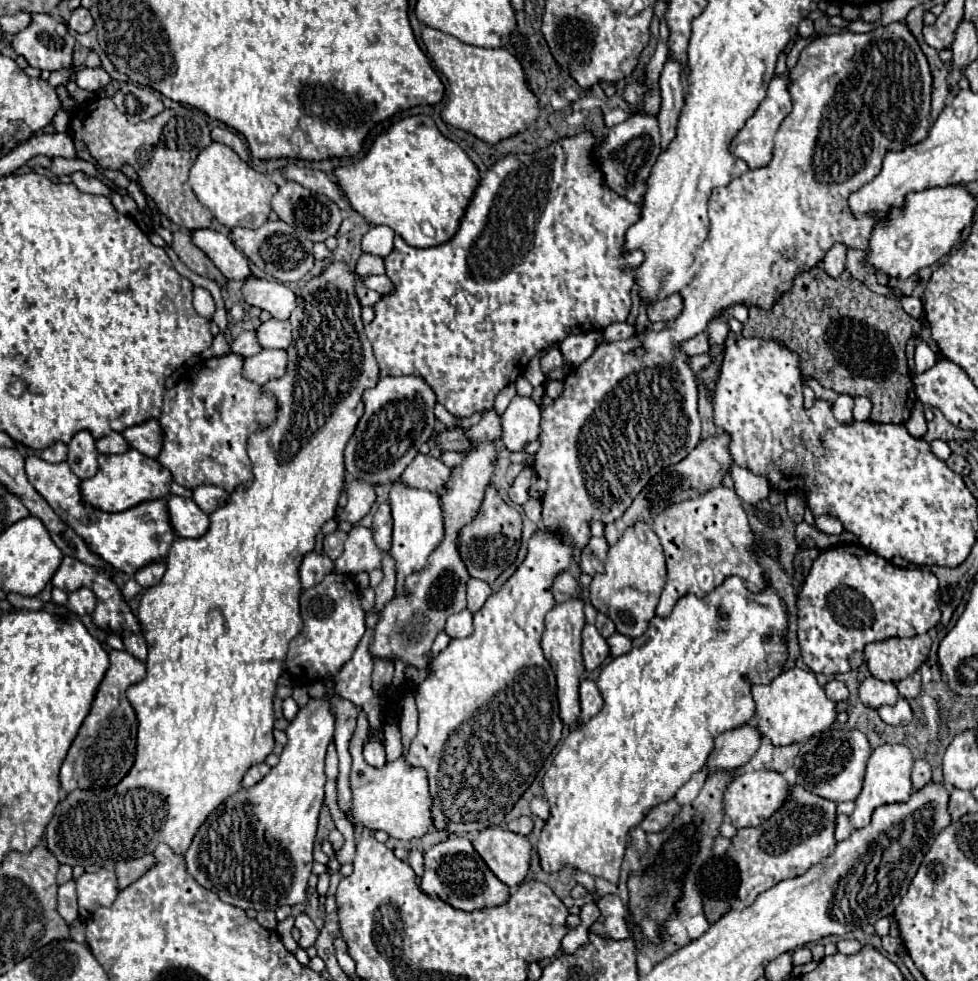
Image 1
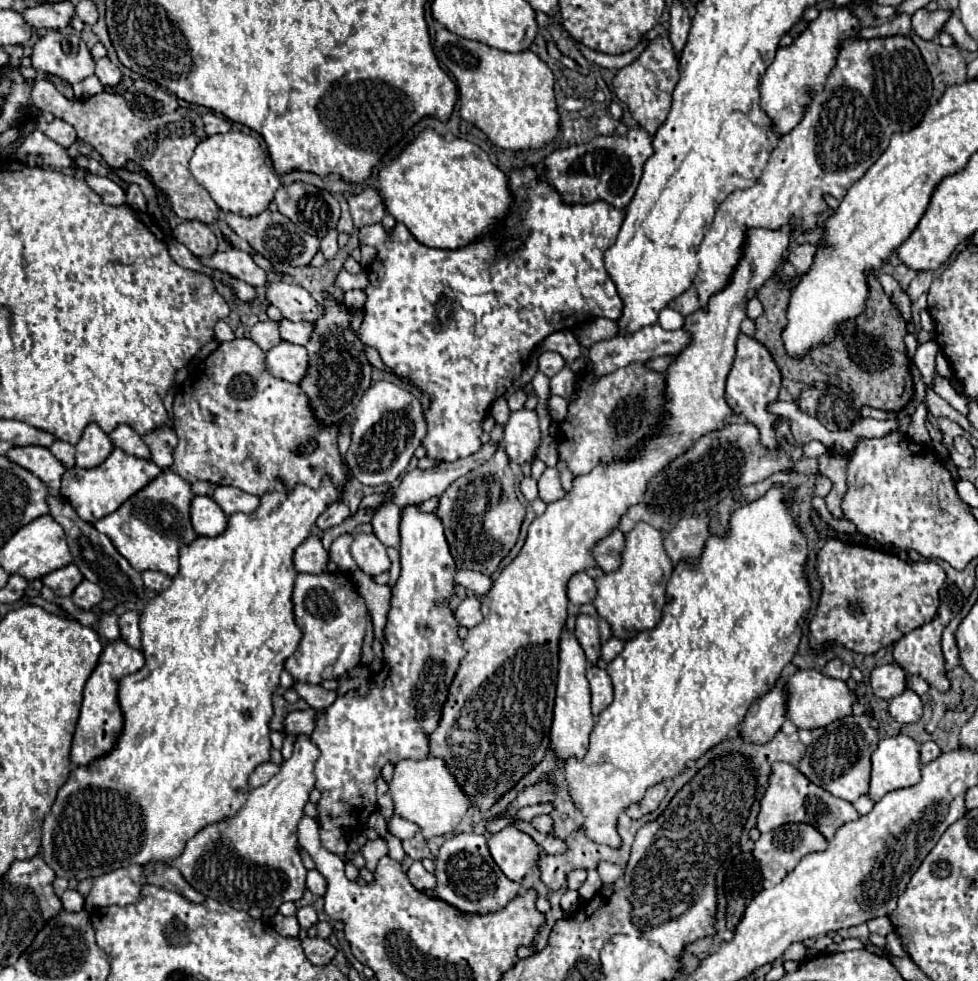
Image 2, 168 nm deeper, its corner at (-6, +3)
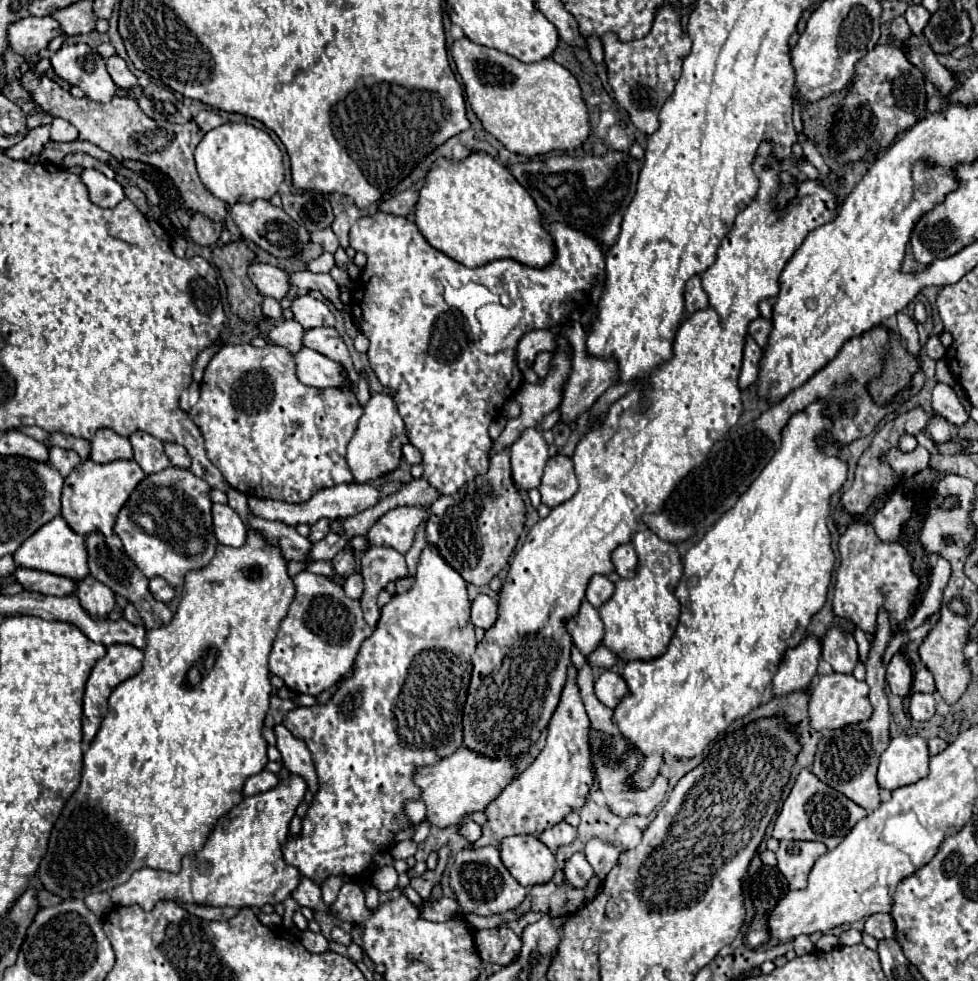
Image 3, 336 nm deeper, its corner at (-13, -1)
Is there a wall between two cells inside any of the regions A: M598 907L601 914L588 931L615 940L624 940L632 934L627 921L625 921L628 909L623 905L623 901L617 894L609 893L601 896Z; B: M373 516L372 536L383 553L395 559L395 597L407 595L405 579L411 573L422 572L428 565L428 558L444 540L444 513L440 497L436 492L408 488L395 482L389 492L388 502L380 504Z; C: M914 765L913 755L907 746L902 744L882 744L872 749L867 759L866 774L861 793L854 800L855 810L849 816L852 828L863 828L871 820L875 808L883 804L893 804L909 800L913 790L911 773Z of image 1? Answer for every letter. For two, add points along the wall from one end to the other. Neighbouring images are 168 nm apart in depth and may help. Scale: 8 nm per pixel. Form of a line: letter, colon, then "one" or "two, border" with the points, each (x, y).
A: one
B: two, border (388, 502), (391, 511), (391, 544), (388, 552)
C: one

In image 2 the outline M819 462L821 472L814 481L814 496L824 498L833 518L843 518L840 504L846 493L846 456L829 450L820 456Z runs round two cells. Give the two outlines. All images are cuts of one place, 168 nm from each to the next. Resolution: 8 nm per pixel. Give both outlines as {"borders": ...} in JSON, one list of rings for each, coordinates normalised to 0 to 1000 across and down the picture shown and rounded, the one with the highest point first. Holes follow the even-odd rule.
{"borders":[[[[845,460],[838,465],[839,483],[850,489],[851,495],[847,505],[843,507],[846,520],[852,528],[862,528],[859,519],[860,509],[865,503],[865,465],[856,461]]],[[[839,481],[836,482],[832,490],[832,506],[840,508],[845,507],[850,498],[850,495],[850,489],[839,483]]]]}

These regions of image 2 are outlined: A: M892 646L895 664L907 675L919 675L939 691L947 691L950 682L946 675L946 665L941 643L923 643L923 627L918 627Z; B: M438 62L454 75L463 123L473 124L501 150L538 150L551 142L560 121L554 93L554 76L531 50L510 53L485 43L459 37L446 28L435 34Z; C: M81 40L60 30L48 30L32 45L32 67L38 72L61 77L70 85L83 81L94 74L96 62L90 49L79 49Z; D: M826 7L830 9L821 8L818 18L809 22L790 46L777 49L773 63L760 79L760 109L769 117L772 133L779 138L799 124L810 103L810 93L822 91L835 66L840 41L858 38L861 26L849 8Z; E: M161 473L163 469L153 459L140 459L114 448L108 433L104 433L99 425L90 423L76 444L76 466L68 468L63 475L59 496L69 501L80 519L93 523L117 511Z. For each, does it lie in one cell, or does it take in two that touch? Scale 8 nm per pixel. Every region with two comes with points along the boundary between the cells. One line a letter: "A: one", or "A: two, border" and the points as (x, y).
A: one
B: one
C: one
D: one
E: two, border (114, 448), (96, 466), (90, 468), (76, 466)

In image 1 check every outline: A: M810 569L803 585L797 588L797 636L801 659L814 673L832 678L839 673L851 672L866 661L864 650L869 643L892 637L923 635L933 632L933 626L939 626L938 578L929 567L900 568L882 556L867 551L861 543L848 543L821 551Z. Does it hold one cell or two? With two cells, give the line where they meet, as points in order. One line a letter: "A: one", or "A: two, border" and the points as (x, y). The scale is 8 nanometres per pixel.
A: one

